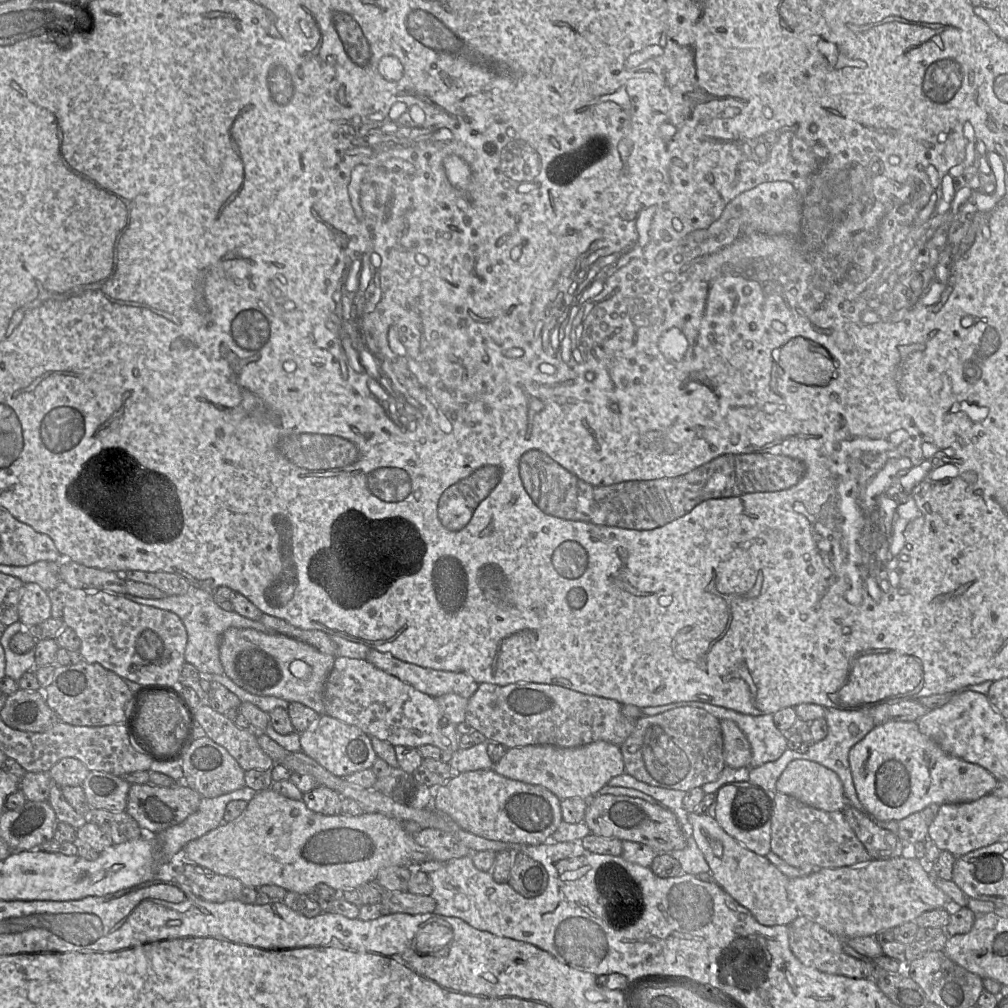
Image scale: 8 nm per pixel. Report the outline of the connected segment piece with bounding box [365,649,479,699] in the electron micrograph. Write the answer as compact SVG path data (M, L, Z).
M375 649L368 650L365 660L433 698L445 694L457 694L469 699L479 686L466 673L421 667Z

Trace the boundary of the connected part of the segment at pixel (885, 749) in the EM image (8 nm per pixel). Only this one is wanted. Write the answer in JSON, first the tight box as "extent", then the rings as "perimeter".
{"extent":[849,721,998,821],"perimeter":[[[916,721],[886,722],[876,725],[849,751],[852,780],[863,810],[875,821],[902,820],[931,804],[975,801],[990,794],[998,780],[978,764],[947,754],[930,737],[922,734]]]}

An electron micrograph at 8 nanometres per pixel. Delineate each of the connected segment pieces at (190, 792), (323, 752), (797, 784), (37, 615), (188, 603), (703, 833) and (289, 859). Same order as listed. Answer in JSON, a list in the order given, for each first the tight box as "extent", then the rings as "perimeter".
[{"extent":[125,783,202,834],"perimeter":[[[151,783],[130,785],[125,811],[138,823],[145,834],[157,834],[185,821],[197,811],[202,796],[184,783],[169,787]]]},{"extent":[300,715,378,777],"perimeter":[[[319,715],[316,722],[300,733],[301,751],[335,776],[346,777],[360,770],[371,768],[378,757],[370,737],[359,728],[328,715]]]},{"extent":[776,760,847,812],"perimeter":[[[811,760],[790,761],[776,782],[776,790],[826,812],[842,811],[847,806],[837,774]]]},{"extent":[18,583,51,627],"perimeter":[[[24,583],[18,604],[18,621],[29,627],[50,617],[51,602],[47,592],[36,583]]]},{"extent":[123,587,277,674],"perimeter":[[[190,587],[185,594],[167,596],[162,599],[142,598],[131,594],[124,594],[123,596],[141,605],[170,611],[181,619],[187,633],[185,662],[192,664],[199,673],[224,674],[219,647],[221,637],[228,628],[251,628],[269,634],[277,634],[276,631],[266,628],[259,620],[245,618],[235,611],[223,610],[215,603],[211,591],[196,587]]]},{"extent":[688,813,800,926],"perimeter":[[[688,813],[692,836],[708,863],[714,881],[764,926],[789,925],[800,912],[787,894],[789,878],[762,855],[745,848],[728,835],[714,817]]]},{"extent":[179,788,430,894],"perimeter":[[[268,788],[257,792],[237,819],[222,823],[199,838],[189,841],[179,859],[187,859],[217,874],[236,878],[245,887],[258,888],[270,884],[280,886],[286,891],[307,894],[315,892],[314,889],[319,884],[326,884],[336,892],[343,892],[374,880],[383,868],[416,868],[430,861],[427,850],[404,830],[402,822],[380,813],[319,814],[307,808],[302,800],[287,798]]]}]

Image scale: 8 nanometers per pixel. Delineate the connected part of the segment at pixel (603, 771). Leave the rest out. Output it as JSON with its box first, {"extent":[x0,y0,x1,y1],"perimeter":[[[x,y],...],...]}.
{"extent":[492,741,625,800],"perimeter":[[[605,741],[570,748],[554,745],[526,745],[509,748],[504,756],[494,763],[492,769],[509,779],[543,786],[560,800],[570,797],[589,800],[597,795],[612,777],[625,772],[620,747]]]}

